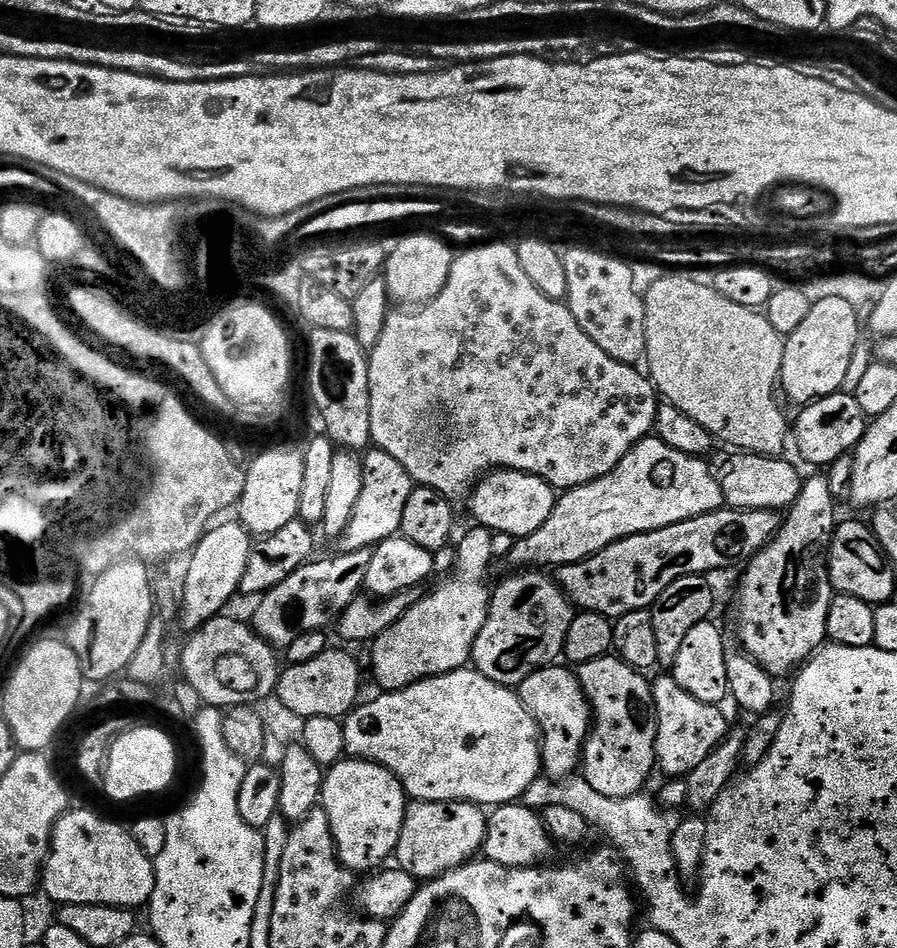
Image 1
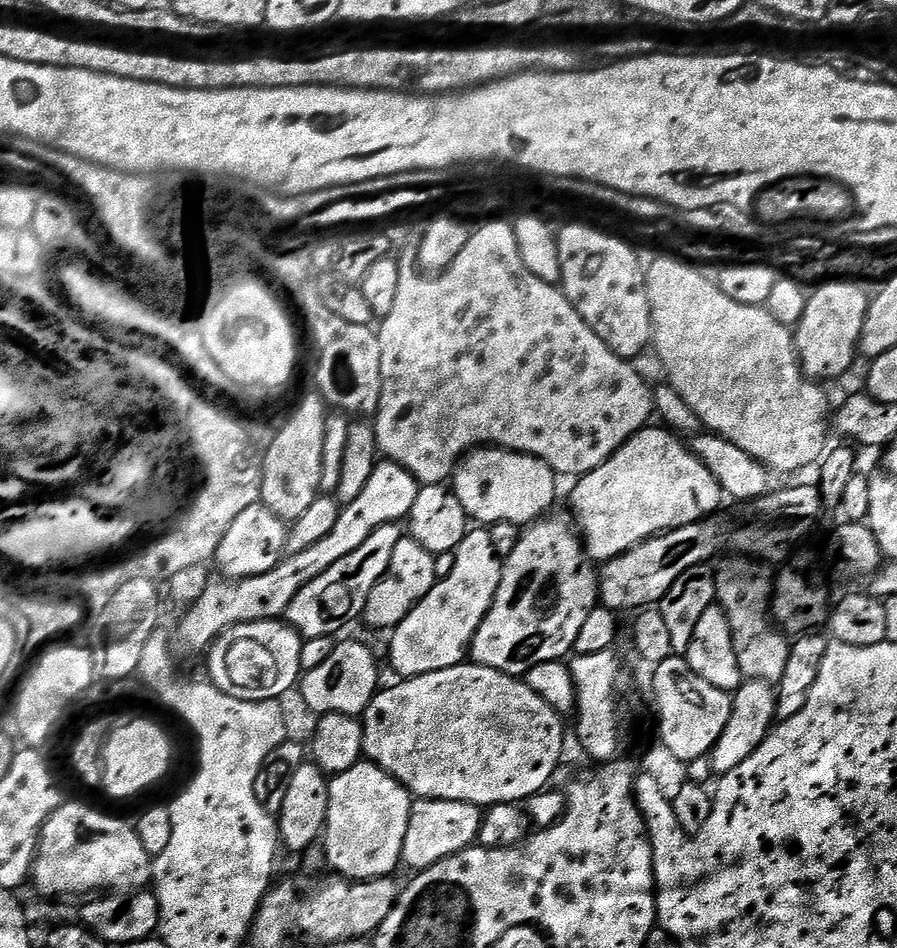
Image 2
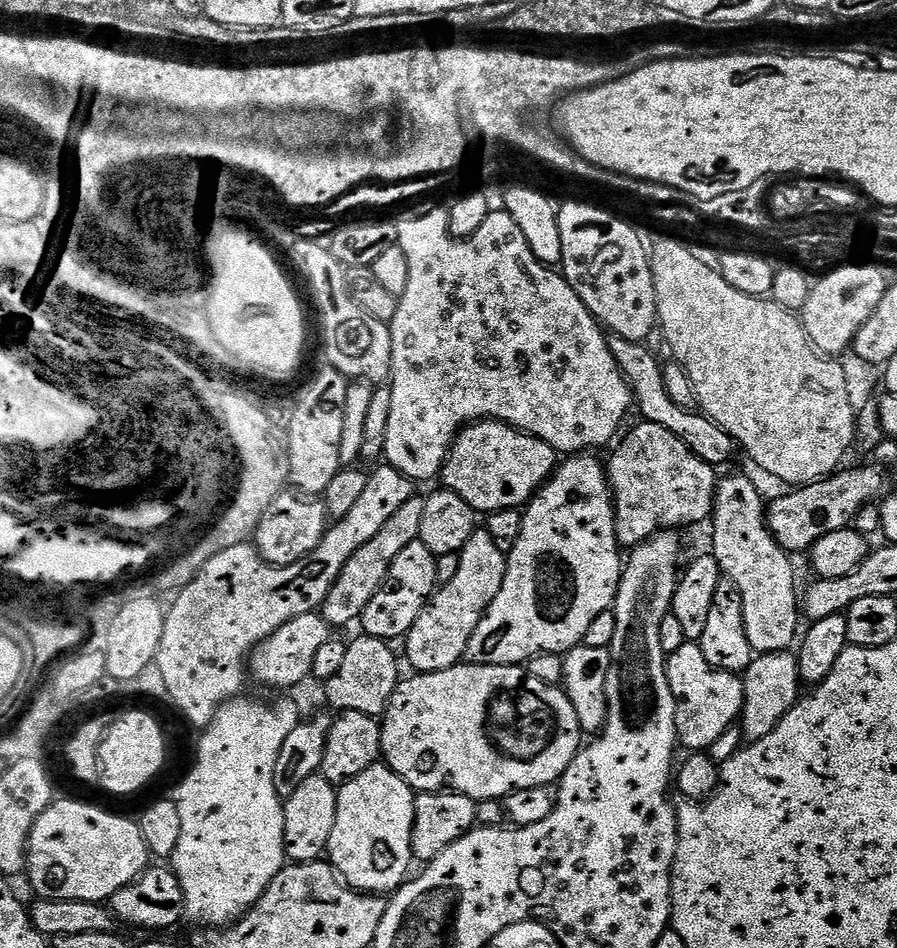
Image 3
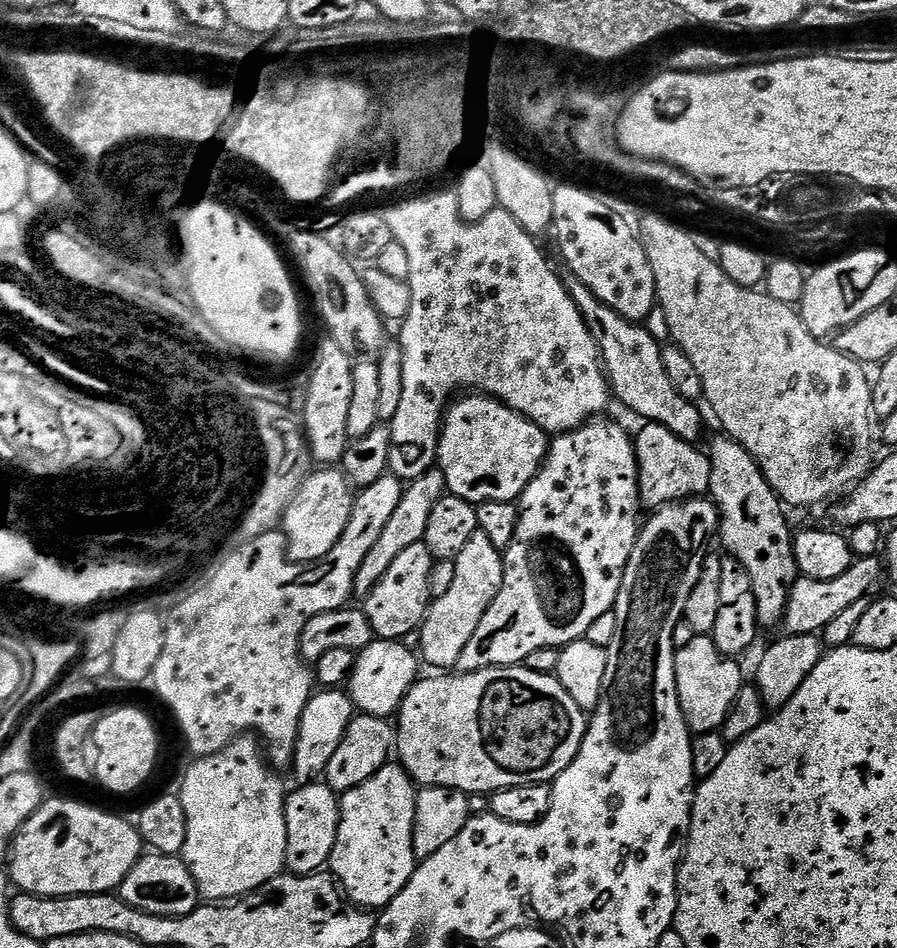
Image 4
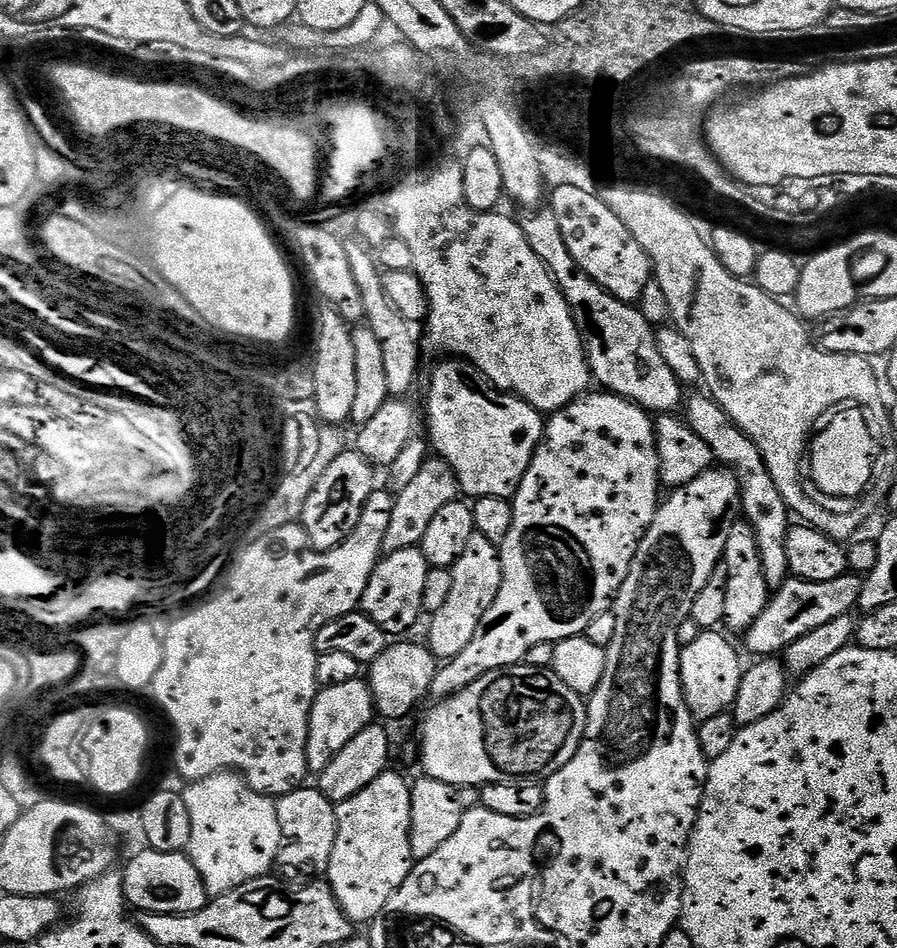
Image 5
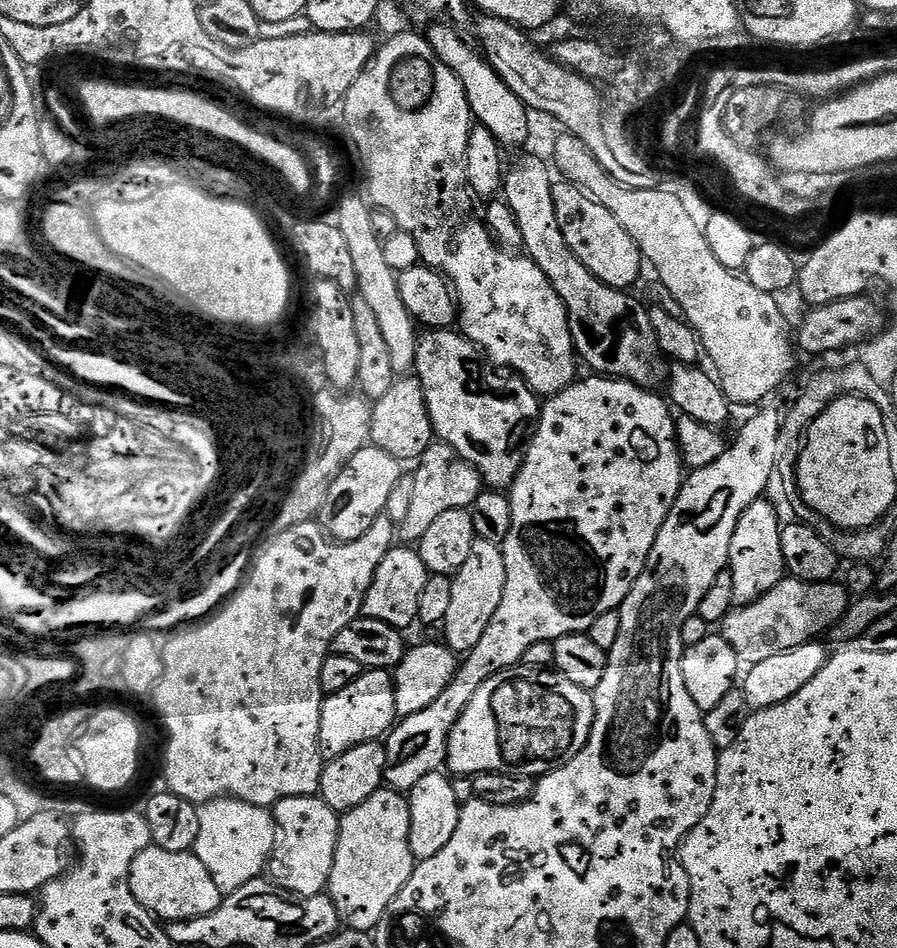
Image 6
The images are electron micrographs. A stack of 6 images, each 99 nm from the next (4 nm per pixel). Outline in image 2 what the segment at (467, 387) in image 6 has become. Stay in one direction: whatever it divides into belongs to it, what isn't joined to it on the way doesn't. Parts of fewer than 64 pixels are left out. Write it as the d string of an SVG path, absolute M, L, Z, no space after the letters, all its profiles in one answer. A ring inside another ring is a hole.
M491 446L473 448L456 465L456 470L450 477L450 487L455 492L458 502L462 502L462 510L466 510L469 521L480 526L535 524L555 502L556 483L557 474L553 468L546 466L546 462L530 454Z

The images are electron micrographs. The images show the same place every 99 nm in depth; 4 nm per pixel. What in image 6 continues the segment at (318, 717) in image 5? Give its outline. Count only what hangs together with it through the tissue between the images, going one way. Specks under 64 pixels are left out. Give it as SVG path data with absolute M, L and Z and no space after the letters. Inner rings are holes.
M374 668L361 671L359 678L342 690L325 695L320 719L320 753L326 758L341 756L359 744L387 737L397 723L394 676Z

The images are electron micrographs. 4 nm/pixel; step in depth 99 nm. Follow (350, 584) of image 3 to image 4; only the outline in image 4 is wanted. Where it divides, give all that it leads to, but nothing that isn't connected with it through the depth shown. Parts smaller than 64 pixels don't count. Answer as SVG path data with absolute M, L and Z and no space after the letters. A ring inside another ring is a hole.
M436 466L405 487L398 510L394 510L390 522L386 522L386 530L382 530L378 542L374 542L374 550L370 550L370 554L366 554L366 562L358 570L354 589L357 597L363 598L372 593L373 586L379 582L382 574L386 574L386 570L390 570L394 558L398 558L398 554L402 554L402 550L406 550L406 546L414 546L423 541L426 534L426 522L430 522L430 513L444 495L446 495L444 476Z

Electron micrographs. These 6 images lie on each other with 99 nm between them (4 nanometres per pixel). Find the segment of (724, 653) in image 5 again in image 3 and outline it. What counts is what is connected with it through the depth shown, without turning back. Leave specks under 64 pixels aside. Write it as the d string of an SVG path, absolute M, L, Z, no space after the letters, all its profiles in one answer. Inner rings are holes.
M685 642L680 649L667 657L668 685L676 703L676 734L681 745L688 750L708 750L712 744L737 723L743 710L743 679L735 672L720 672L706 662L699 643Z

